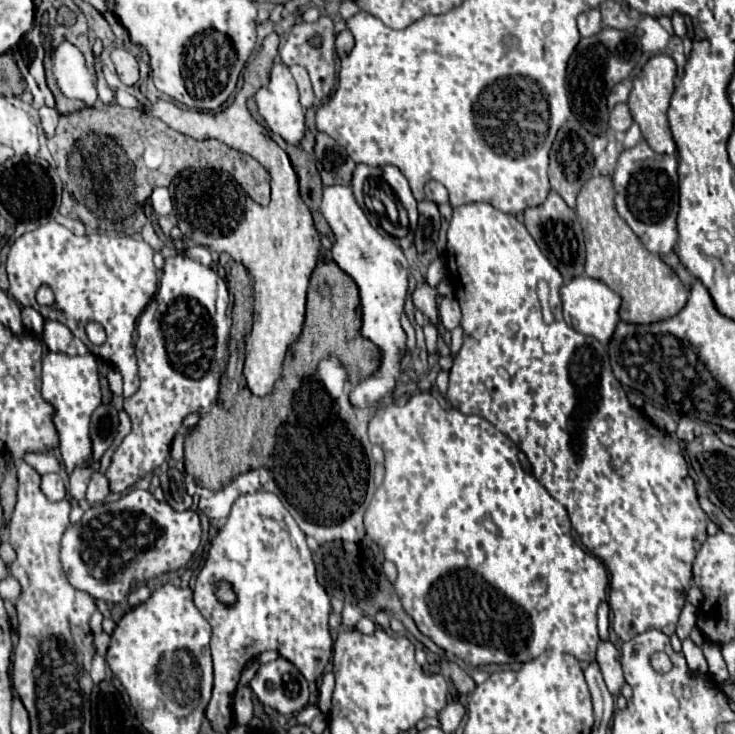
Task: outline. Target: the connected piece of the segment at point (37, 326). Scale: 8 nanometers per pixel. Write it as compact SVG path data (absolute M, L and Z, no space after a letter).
M23 308L23 324L25 324L25 330L27 330L31 336L41 338L41 328L43 328L45 320L43 320L43 316L41 316L37 310L33 310L33 308Z

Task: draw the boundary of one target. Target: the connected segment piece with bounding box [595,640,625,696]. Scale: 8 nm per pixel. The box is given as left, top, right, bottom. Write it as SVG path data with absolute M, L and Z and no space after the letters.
M599 640L597 646L597 656L595 656L599 670L605 678L605 684L609 688L609 692L615 696L619 694L625 678L621 672L621 662L619 662L619 650L609 642L609 640Z

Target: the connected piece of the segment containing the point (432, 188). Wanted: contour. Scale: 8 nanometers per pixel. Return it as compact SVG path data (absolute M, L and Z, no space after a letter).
M431 180L425 184L425 194L427 194L427 200L433 200L435 204L443 204L449 200L447 188L437 180Z

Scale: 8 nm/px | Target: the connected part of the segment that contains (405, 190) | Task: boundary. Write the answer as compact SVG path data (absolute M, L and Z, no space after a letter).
M387 164L387 166L383 166L383 180L393 188L397 200L399 200L399 202L403 204L403 208L407 210L409 220L411 220L411 228L413 228L419 214L417 214L417 202L415 202L415 198L413 198L413 194L411 194L411 188L409 188L409 182L407 182L405 174L403 174L397 166Z

